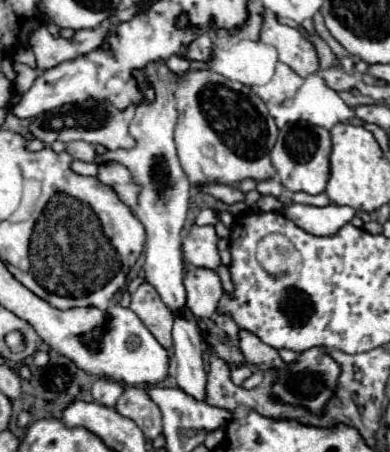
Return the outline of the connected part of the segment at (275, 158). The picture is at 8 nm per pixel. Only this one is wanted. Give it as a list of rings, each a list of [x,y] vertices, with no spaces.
[[[294,123],[286,125],[278,133],[278,141],[274,149],[270,151],[270,161],[274,169],[278,171],[280,183],[296,193],[304,191],[310,195],[318,195],[324,191],[328,183],[328,155],[332,151],[332,141],[330,141],[330,131],[324,127],[316,127],[310,123]]]

